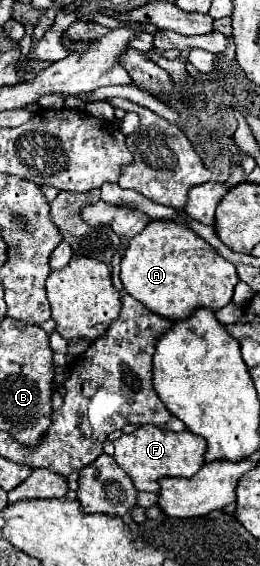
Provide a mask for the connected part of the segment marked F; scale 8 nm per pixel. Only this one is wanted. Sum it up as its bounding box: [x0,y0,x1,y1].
[115,426,205,493]

